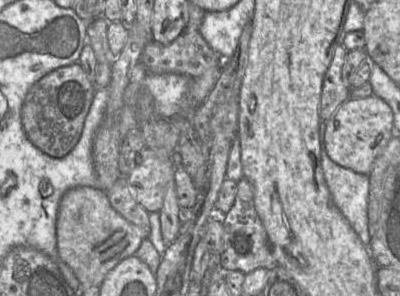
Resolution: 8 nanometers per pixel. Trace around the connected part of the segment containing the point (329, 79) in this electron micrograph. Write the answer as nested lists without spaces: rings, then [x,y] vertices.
[[[341,43],[338,44],[324,75],[319,105],[319,116],[324,121],[327,121],[339,106],[350,98],[352,87],[347,86],[342,78],[342,66],[347,52]]]

